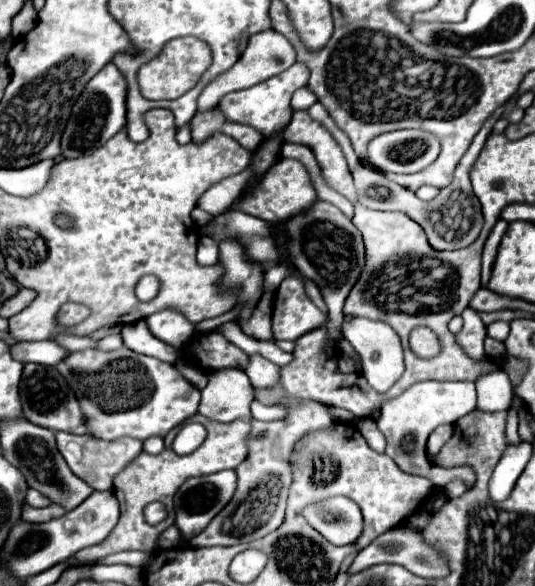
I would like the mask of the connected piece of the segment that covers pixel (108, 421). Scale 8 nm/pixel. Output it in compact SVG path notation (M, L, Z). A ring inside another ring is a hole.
M126 346L114 352L72 352L56 368L78 396L88 434L102 440L118 440L122 436L142 442L152 436L164 438L174 426L198 412L200 390L174 364L136 354Z

